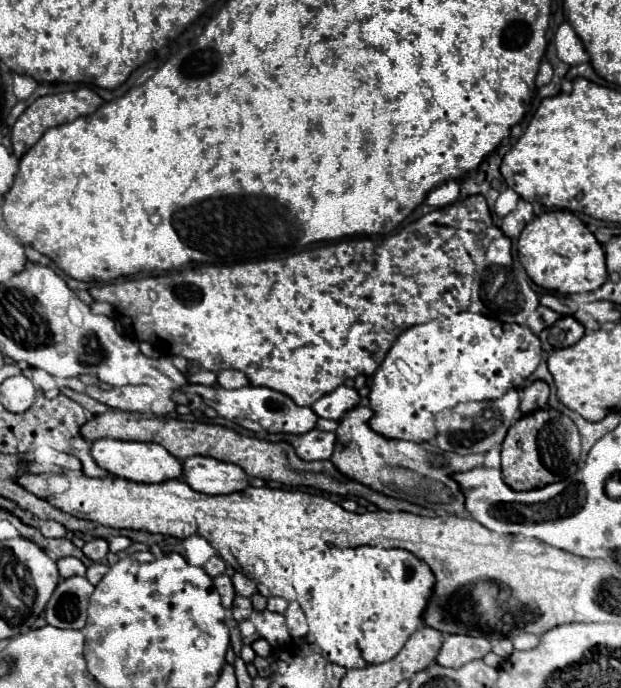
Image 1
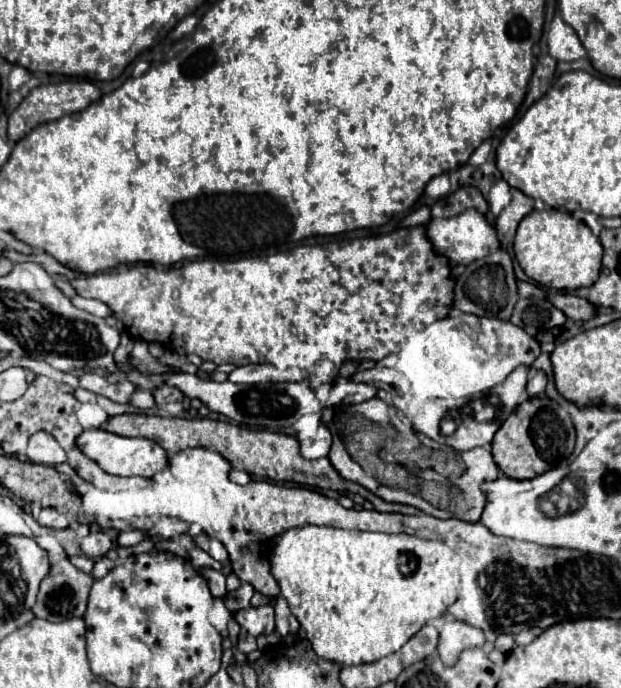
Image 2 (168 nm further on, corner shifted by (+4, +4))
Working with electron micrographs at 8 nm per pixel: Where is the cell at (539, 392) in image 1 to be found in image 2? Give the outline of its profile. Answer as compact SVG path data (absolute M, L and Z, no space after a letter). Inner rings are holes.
M533 371L527 377L527 395L529 397L539 397L545 393L545 373L543 371Z

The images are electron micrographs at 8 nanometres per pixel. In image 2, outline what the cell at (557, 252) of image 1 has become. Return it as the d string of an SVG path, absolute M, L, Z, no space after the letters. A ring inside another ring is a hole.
M531 211L519 223L513 249L517 263L527 273L527 277L545 287L575 291L581 287L591 287L601 273L603 247L599 239L591 233L591 229L585 223L573 219L567 211Z

